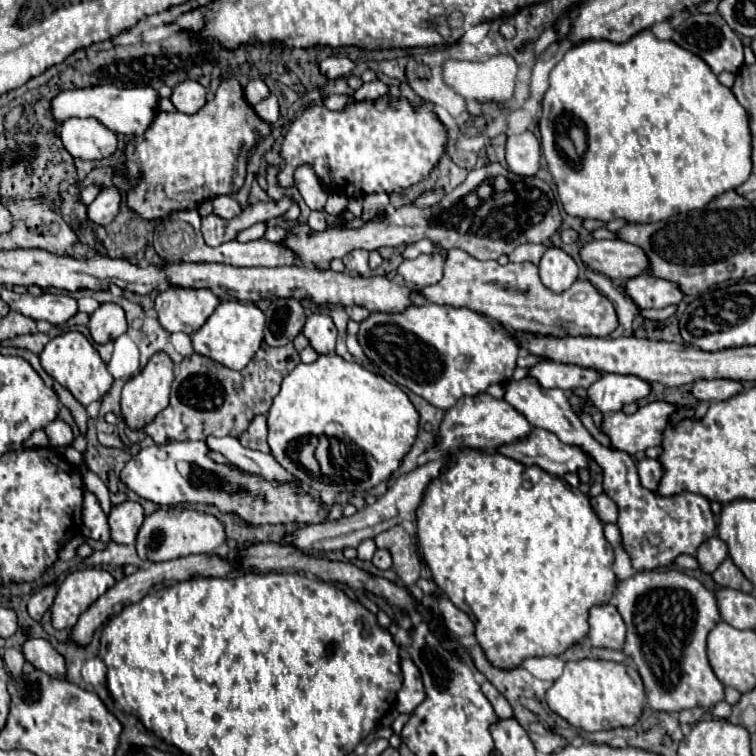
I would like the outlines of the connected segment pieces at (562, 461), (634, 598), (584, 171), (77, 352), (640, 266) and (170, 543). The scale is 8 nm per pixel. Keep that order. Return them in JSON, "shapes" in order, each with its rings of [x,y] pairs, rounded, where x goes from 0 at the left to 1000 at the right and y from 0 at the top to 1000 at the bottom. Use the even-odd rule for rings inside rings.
{"shapes":[[[[704,567],[698,581],[667,589],[659,597],[690,615],[712,615],[735,631],[775,620],[780,612],[778,599],[762,589],[746,589],[722,567]]],[[[897,753],[839,758],[836,763],[817,771],[812,782],[812,800],[828,824],[828,848],[823,864],[833,869],[849,893],[857,933],[862,938],[881,943],[897,943],[913,935],[939,938],[958,925],[958,906],[944,893],[934,869],[934,843],[939,832],[952,821],[952,808],[942,782],[937,782],[921,763],[913,763]]],[[[852,38],[847,44],[841,44],[841,49],[836,49],[828,57],[810,57],[802,52],[778,52],[770,54],[765,60],[759,60],[757,65],[751,65],[746,70],[746,75],[735,83],[735,89],[728,94],[728,115],[720,123],[717,131],[717,160],[714,160],[714,176],[717,176],[717,202],[720,210],[725,216],[725,226],[730,229],[735,245],[738,245],[738,258],[741,266],[746,271],[746,279],[751,284],[765,284],[772,290],[794,290],[794,292],[810,292],[810,290],[828,290],[831,295],[860,295],[860,292],[876,292],[884,290],[894,282],[905,282],[905,279],[915,279],[915,276],[926,276],[931,274],[937,266],[942,266],[944,261],[974,250],[976,245],[981,245],[995,224],[995,213],[992,213],[992,168],[989,168],[989,155],[987,155],[987,144],[974,134],[971,123],[958,115],[947,99],[937,91],[937,86],[921,75],[918,70],[902,65],[899,60],[894,60],[892,54],[873,54],[865,49],[865,44],[860,38]],[[743,155],[754,155],[754,168],[746,171],[743,168]],[[757,168],[770,168],[772,171],[772,181],[775,181],[775,197],[772,202],[765,208],[757,208],[759,194],[757,187],[741,187],[741,176],[757,171]]],[[[90,438],[82,443],[74,443],[66,448],[53,467],[56,488],[82,512],[87,512],[111,538],[116,538],[124,530],[135,530],[135,525],[148,512],[148,496],[143,493],[140,480],[132,475],[130,464],[122,459],[122,454],[103,438]]],[[[783,319],[767,332],[770,345],[807,369],[836,369],[857,358],[857,340],[844,324],[831,324],[831,319]]],[[[212,671],[201,681],[190,684],[190,692],[180,710],[180,729],[185,739],[193,742],[228,742],[233,737],[249,734],[270,734],[283,731],[299,716],[296,692],[278,681],[259,673],[233,673],[233,671]]]]}

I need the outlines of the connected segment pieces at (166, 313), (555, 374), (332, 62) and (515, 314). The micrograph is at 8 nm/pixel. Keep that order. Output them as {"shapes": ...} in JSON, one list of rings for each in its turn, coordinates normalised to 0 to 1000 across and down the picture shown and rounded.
{"shapes":[[[[225,377],[220,385],[209,388],[204,409],[209,411],[209,425],[220,438],[241,438],[251,443],[272,427],[288,401],[291,396],[278,382]]],[[[712,480],[704,485],[701,496],[706,496],[717,512],[733,512],[746,509],[746,517],[757,515],[778,515],[783,507],[788,507],[796,493],[783,485],[765,485],[765,483],[749,483],[749,480]]],[[[434,75],[423,83],[423,97],[431,99],[434,104],[450,104],[463,99],[468,91],[468,83],[460,75]]],[[[595,329],[590,337],[587,366],[577,377],[548,382],[550,390],[598,406],[622,406],[677,438],[693,438],[720,446],[804,446],[817,433],[812,403],[780,374],[762,369],[746,388],[730,388],[717,377],[712,353],[706,348],[672,348],[635,345],[611,329]]]]}

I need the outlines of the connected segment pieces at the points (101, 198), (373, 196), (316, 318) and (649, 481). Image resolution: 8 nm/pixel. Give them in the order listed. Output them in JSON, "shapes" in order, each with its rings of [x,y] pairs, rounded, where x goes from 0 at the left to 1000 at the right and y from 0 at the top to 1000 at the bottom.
{"shapes":[[[[140,247],[130,255],[130,261],[116,271],[116,287],[119,292],[130,298],[143,298],[151,292],[151,287],[159,279],[159,250],[156,247]]],[[[489,255],[481,261],[481,290],[495,287],[497,282],[508,279],[513,271],[513,258],[511,255]]],[[[426,414],[410,417],[407,425],[405,425],[405,430],[402,430],[402,438],[399,438],[399,440],[407,446],[410,456],[413,456],[421,467],[431,470],[431,467],[442,464],[444,443],[447,443],[447,440],[444,440],[444,430],[442,430],[439,419],[426,417]]],[[[852,607],[852,610],[844,610],[844,628],[854,647],[868,649],[873,642],[873,631],[878,628],[878,620],[870,607]]]]}

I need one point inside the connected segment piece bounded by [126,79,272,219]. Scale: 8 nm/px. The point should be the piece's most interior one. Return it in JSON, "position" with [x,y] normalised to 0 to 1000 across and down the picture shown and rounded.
{"position":[229,209]}

